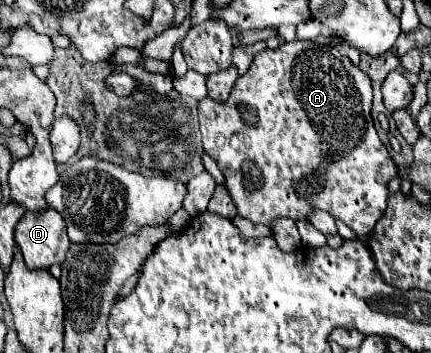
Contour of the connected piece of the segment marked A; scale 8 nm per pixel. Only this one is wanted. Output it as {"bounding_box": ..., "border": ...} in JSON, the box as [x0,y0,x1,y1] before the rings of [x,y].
{"bounding_box":[199,41,397,241],"border":[[[293,41],[293,43],[281,43],[275,51],[273,49],[265,49],[259,55],[255,55],[251,69],[247,71],[247,75],[239,77],[229,99],[225,103],[217,103],[209,97],[199,101],[199,127],[201,127],[201,135],[203,135],[203,149],[217,161],[223,177],[225,177],[225,187],[233,199],[233,205],[237,207],[237,215],[249,219],[251,223],[261,223],[273,229],[275,221],[281,217],[289,217],[293,221],[301,221],[307,219],[307,215],[313,209],[321,209],[327,211],[331,217],[343,221],[347,227],[351,227],[359,239],[369,241],[375,223],[381,219],[385,207],[387,207],[387,197],[389,197],[389,181],[395,179],[397,173],[397,165],[391,159],[387,147],[381,143],[375,125],[373,125],[373,117],[371,117],[371,101],[373,101],[373,89],[371,89],[371,79],[359,71],[357,65],[353,65],[349,61],[347,55],[343,55],[343,51],[339,51],[337,47],[331,45],[317,45],[313,41]]]}

